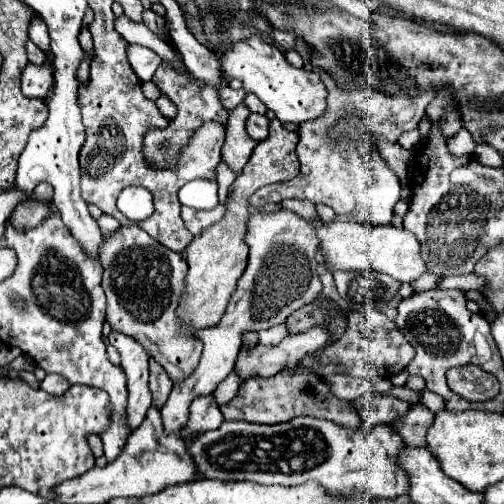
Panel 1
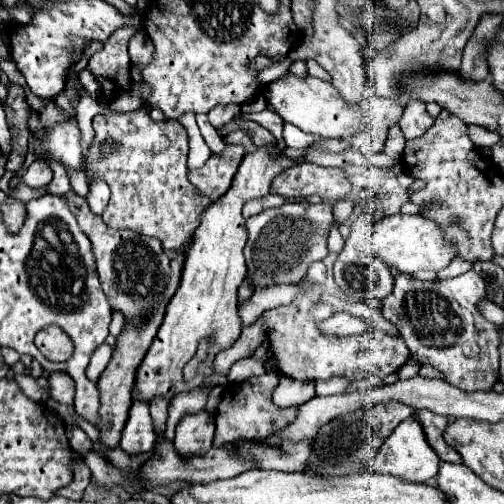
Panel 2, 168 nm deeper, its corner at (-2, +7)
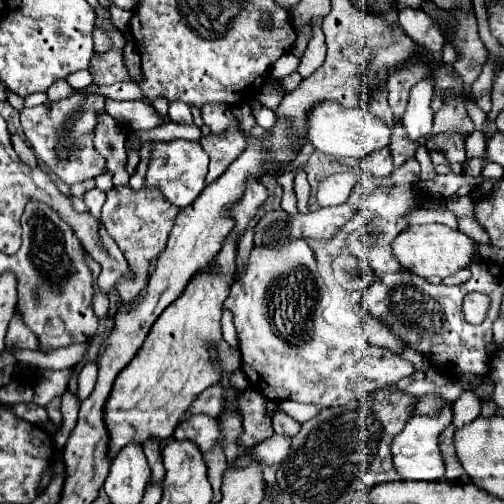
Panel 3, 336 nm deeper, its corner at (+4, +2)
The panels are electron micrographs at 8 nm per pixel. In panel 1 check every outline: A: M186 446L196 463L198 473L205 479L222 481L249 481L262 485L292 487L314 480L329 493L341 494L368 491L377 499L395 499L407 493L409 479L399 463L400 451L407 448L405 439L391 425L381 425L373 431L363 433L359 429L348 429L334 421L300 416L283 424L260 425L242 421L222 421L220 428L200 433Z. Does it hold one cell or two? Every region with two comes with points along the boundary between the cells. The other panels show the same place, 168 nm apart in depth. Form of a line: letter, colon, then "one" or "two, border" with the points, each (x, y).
A: one

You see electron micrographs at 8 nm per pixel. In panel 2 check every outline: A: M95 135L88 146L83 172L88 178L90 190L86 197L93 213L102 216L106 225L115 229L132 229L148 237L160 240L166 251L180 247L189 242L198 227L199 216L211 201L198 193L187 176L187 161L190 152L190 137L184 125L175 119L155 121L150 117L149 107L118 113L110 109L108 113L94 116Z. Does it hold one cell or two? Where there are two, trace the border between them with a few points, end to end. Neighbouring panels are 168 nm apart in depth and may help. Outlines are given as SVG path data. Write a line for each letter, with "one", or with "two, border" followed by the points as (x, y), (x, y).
A: two, border (90, 185), (96, 179), (101, 179), (109, 189), (109, 201), (101, 213), (102, 215)

